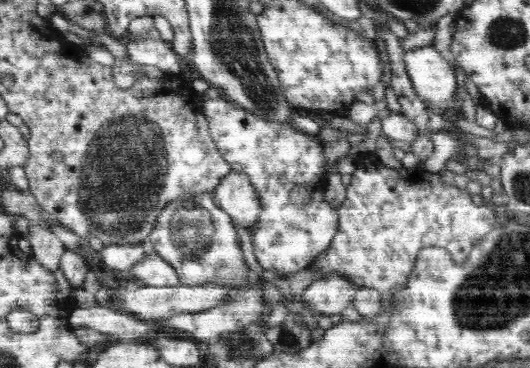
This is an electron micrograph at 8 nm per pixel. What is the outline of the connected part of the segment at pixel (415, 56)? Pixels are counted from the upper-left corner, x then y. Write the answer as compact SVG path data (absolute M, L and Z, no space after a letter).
M432 45L411 50L405 53L404 62L413 89L415 89L415 94L417 98L425 103L425 106L431 105L443 110L454 106L454 95L457 90L455 70L451 68L449 62L445 61L439 50L435 50Z

